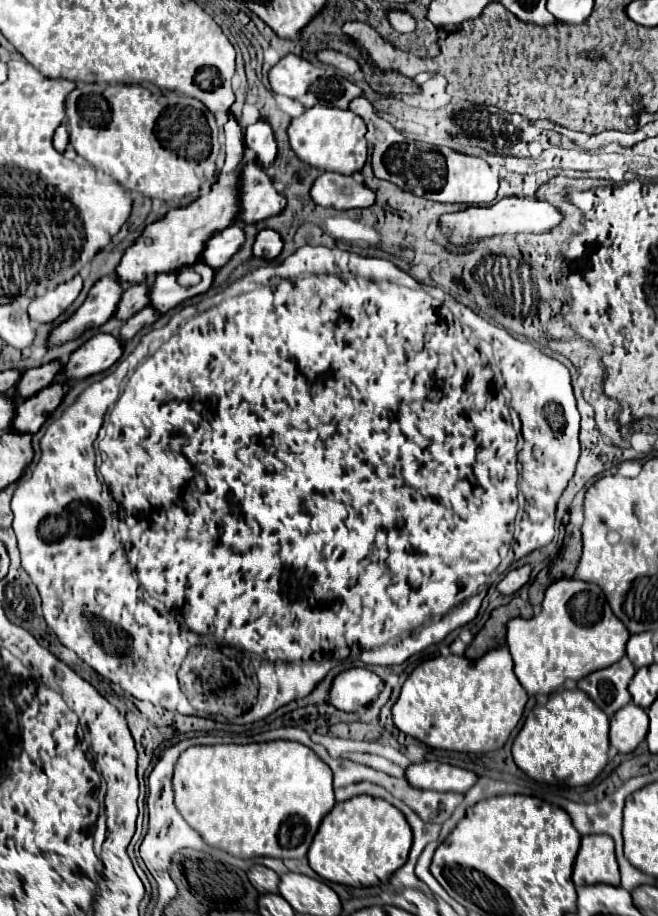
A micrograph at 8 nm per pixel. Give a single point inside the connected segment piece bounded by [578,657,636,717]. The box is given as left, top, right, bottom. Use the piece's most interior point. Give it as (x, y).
(608, 688)

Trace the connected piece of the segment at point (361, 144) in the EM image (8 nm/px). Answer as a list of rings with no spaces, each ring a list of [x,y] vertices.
[[[324,105],[306,109],[300,117],[292,119],[288,127],[290,145],[304,163],[340,175],[354,175],[362,171],[368,155],[368,143],[364,135],[366,125],[358,115],[354,115],[352,111],[342,111],[338,107],[324,107]]]

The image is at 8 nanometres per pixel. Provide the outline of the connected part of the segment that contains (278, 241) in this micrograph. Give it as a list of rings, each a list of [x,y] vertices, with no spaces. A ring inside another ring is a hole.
[[[264,229],[264,231],[260,231],[258,237],[256,237],[254,257],[272,261],[272,259],[276,259],[276,257],[282,253],[282,247],[284,247],[284,241],[282,241],[280,233],[274,231],[274,229]]]

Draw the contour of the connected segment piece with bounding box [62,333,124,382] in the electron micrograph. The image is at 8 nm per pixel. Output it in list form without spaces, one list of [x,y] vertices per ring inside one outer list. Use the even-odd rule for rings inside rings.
[[[98,333],[92,339],[88,339],[64,365],[64,379],[72,382],[86,378],[94,373],[106,371],[110,365],[114,365],[124,351],[124,343],[118,335],[110,333]],[[110,345],[110,349],[108,349]],[[92,369],[92,373],[90,373]]]

